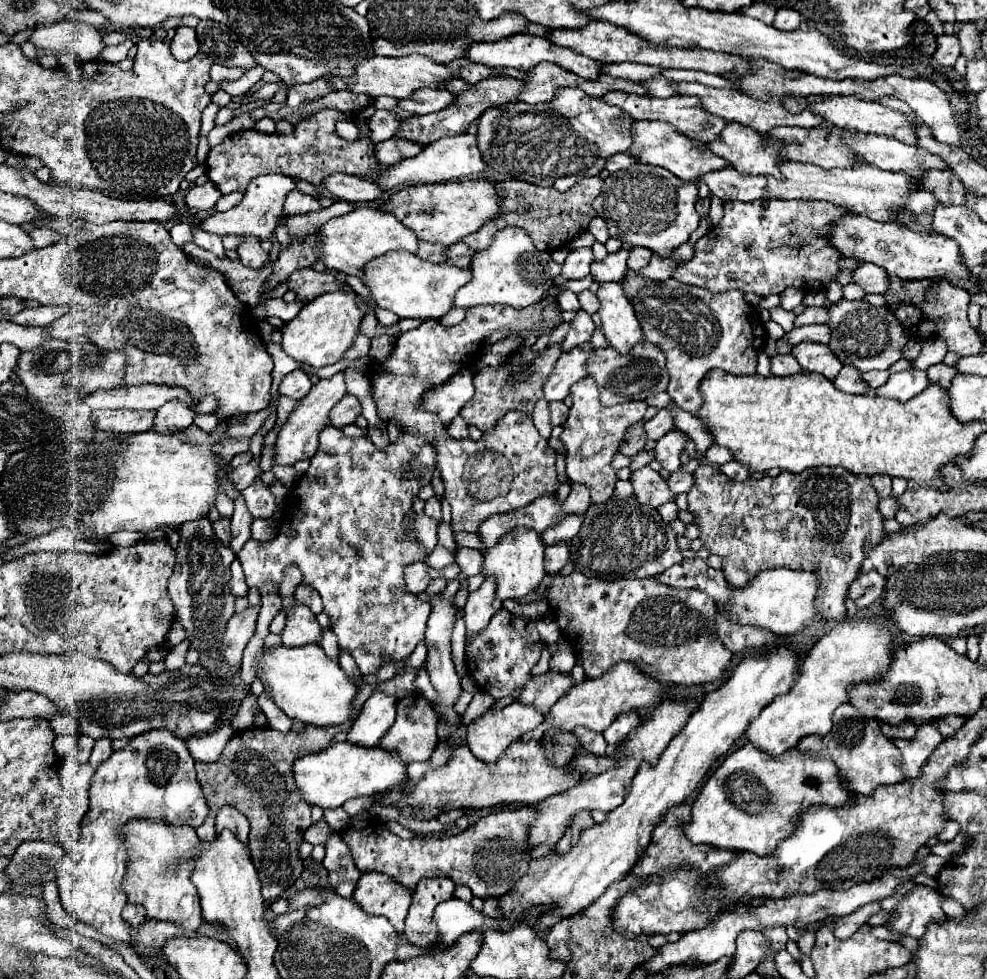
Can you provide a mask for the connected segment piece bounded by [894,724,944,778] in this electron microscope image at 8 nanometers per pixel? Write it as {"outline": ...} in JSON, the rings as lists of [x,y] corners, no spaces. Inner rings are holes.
{"outline":[[[922,724],[916,730],[912,740],[894,740],[896,748],[902,752],[902,768],[908,778],[918,778],[920,768],[930,758],[930,754],[944,742],[944,736],[938,732],[934,724]]]}

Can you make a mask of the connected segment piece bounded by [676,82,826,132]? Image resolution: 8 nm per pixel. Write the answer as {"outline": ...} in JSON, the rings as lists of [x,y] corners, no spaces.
{"outline":[[[682,82],[682,84],[676,84],[676,90],[680,94],[688,94],[688,96],[700,96],[702,98],[702,108],[706,108],[710,114],[714,116],[720,116],[724,118],[726,122],[738,122],[738,124],[744,124],[744,126],[750,126],[758,132],[770,132],[774,128],[780,128],[780,126],[804,126],[804,128],[816,128],[816,126],[822,126],[826,120],[822,114],[816,114],[812,112],[810,108],[806,108],[804,112],[800,114],[790,114],[780,100],[770,100],[770,102],[764,102],[764,100],[756,100],[752,96],[746,96],[746,94],[740,94],[738,90],[716,90],[716,88],[708,88],[708,86],[702,86],[702,84],[688,84],[688,82]]]}

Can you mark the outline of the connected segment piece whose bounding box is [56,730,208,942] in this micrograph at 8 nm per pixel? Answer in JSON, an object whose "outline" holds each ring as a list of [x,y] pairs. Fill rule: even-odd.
{"outline":[[[150,730],[130,738],[124,750],[114,752],[96,768],[88,798],[90,808],[82,820],[80,840],[72,852],[64,852],[56,866],[60,902],[72,920],[90,924],[114,940],[128,942],[130,926],[120,916],[126,906],[122,882],[128,870],[126,840],[120,830],[136,818],[198,828],[208,814],[208,806],[196,780],[194,758],[184,740],[168,730]]]}

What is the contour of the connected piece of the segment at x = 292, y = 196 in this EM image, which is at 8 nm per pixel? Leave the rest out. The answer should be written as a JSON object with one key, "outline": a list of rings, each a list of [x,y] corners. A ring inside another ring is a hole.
{"outline":[[[299,190],[290,192],[284,203],[284,211],[288,216],[305,214],[321,208],[317,199],[310,195],[303,194]]]}

